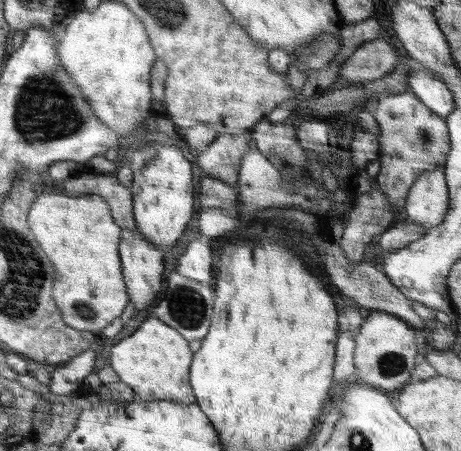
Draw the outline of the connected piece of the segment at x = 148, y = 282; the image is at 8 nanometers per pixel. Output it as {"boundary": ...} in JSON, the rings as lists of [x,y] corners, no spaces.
{"boundary":[[[122,228],[119,245],[121,262],[124,264],[126,290],[136,314],[148,308],[162,286],[164,250],[145,239],[138,230]]]}

